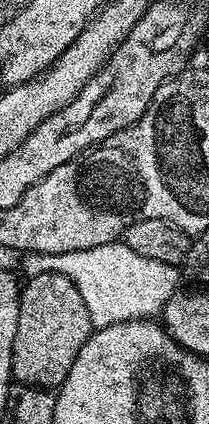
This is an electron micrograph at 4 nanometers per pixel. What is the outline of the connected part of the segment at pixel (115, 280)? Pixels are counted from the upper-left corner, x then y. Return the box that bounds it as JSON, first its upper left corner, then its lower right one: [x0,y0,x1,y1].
[22,243,180,329]

